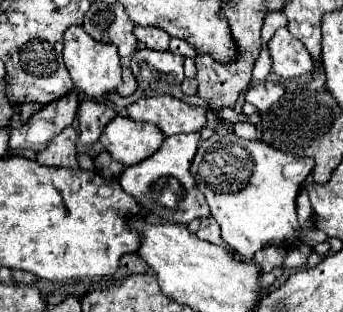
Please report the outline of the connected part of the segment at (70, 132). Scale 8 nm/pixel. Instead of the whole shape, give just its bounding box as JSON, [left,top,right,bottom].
[37,127,79,169]

